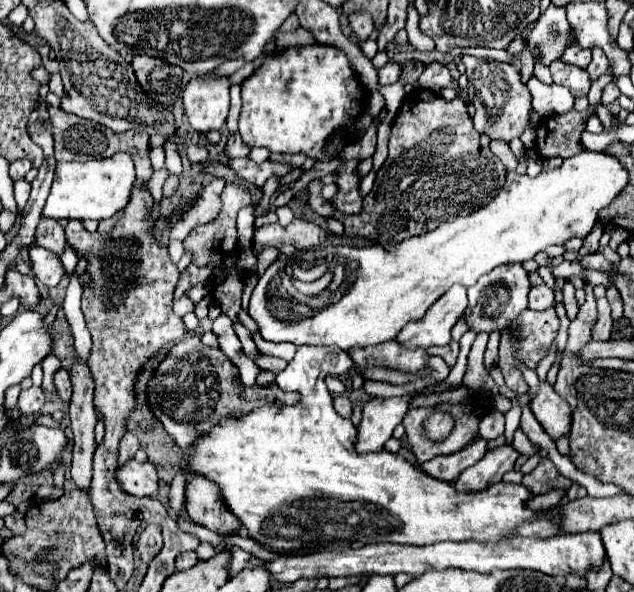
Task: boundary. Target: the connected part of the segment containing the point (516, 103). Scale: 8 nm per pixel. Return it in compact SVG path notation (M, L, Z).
M464 55L464 65L466 65L466 75L468 75L468 97L470 103L474 105L474 129L480 135L488 135L492 141L502 139L502 141L512 141L514 137L520 137L528 127L534 127L542 121L542 115L534 111L532 107L532 97L522 81L520 73L504 61L486 61L480 57Z

